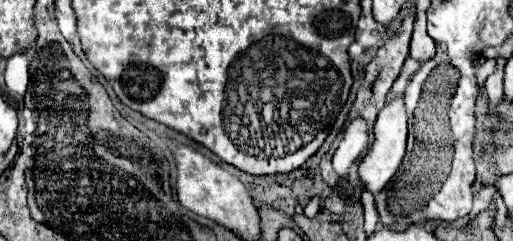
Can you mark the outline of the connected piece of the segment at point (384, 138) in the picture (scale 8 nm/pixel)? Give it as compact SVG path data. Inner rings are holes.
M402 98L390 100L380 110L380 114L376 118L376 124L374 124L374 144L368 150L368 154L362 158L360 168L358 168L360 180L364 182L366 190L370 190L374 194L380 192L394 178L394 174L398 172L398 168L402 164L402 158L406 154L406 134L408 134L406 122L408 120L406 120L406 110L404 110L404 104L402 104Z

